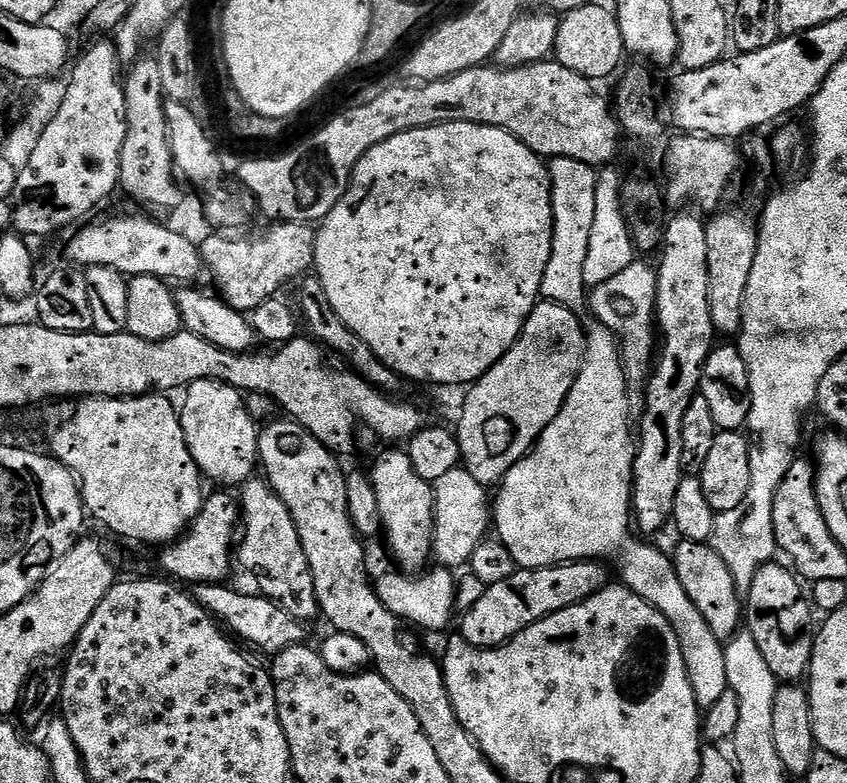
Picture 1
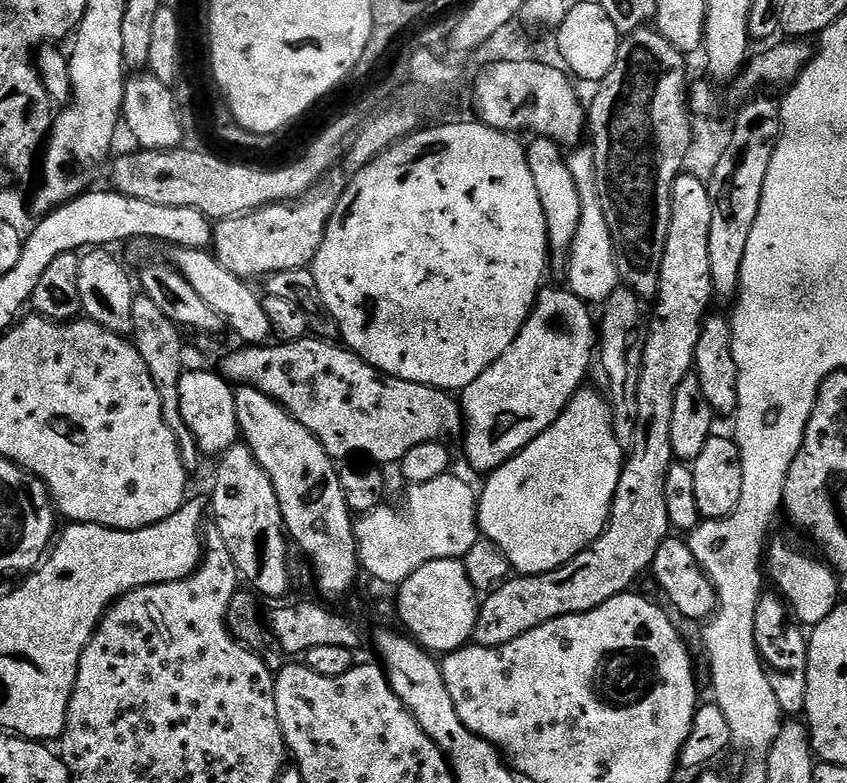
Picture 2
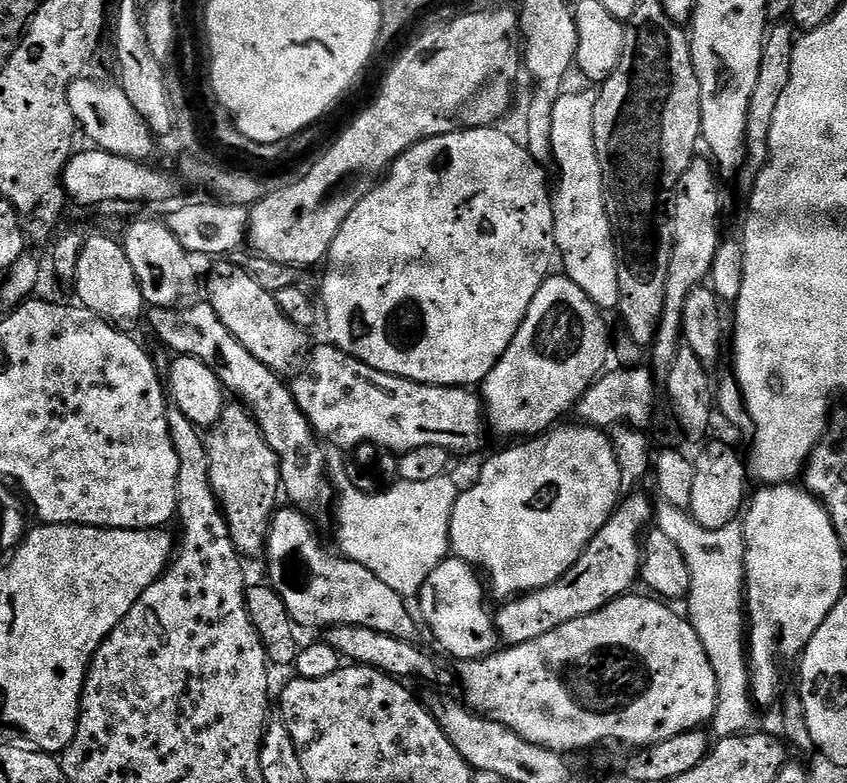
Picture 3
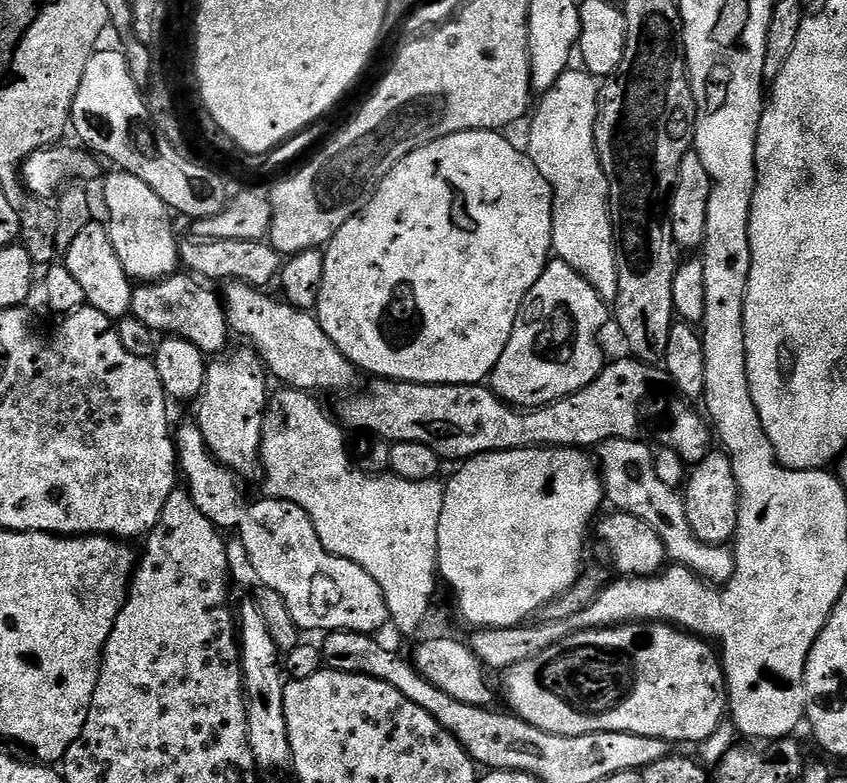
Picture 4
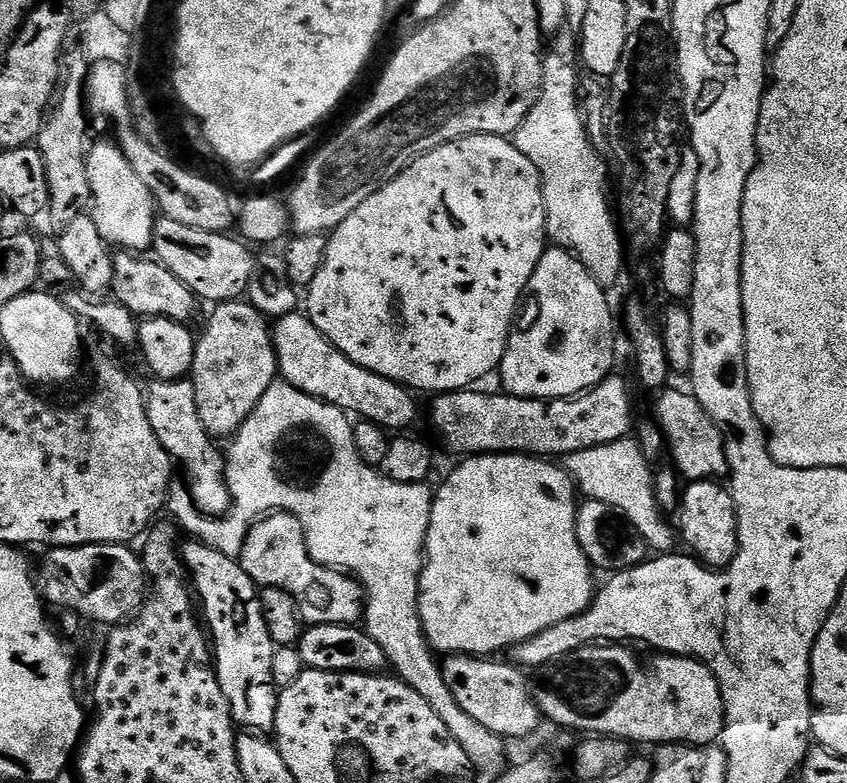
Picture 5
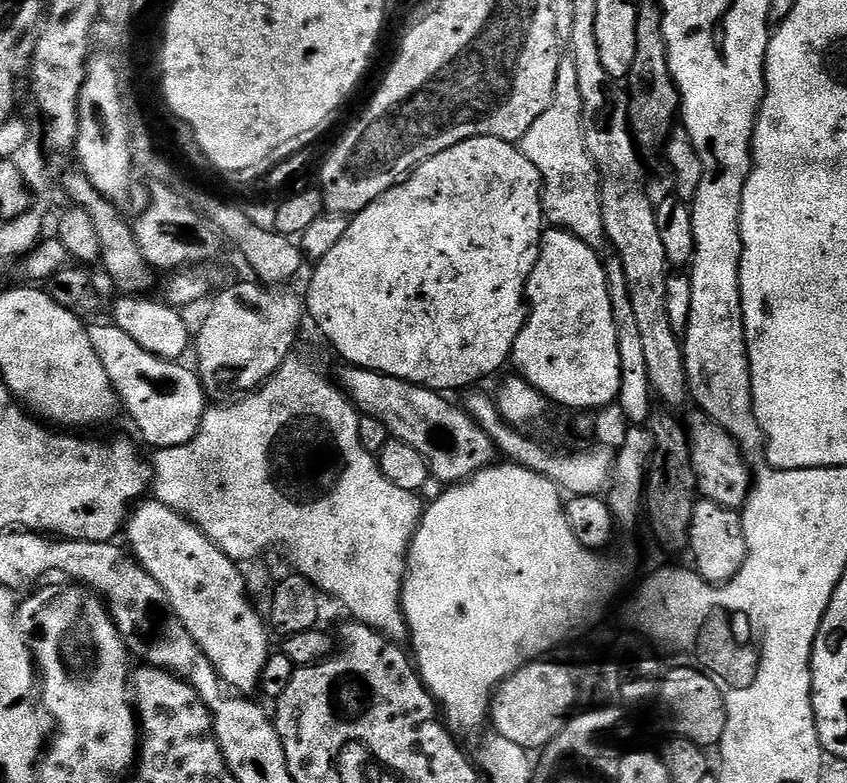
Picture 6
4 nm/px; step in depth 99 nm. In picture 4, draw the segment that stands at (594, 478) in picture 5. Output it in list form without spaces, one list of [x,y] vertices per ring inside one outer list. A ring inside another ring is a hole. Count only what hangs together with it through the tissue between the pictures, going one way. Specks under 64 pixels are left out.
[[[608,440],[599,445],[598,471],[604,482],[604,495],[607,503],[618,512],[629,512],[634,518],[642,518],[654,534],[666,546],[668,560],[689,573],[695,574],[705,582],[716,586],[727,584],[734,574],[736,558],[733,549],[728,546],[709,546],[692,535],[686,522],[686,510],[683,499],[677,489],[658,482],[652,465],[652,448],[644,440]]]

